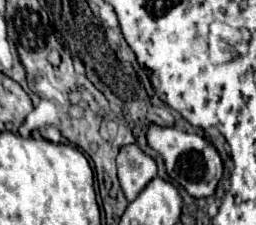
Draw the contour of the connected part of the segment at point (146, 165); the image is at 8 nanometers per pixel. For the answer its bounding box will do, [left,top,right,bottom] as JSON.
[116,143,156,201]

